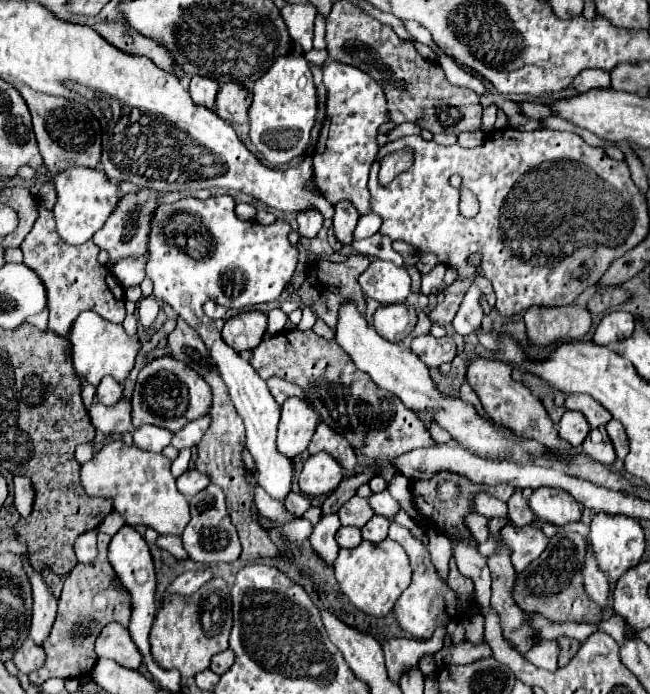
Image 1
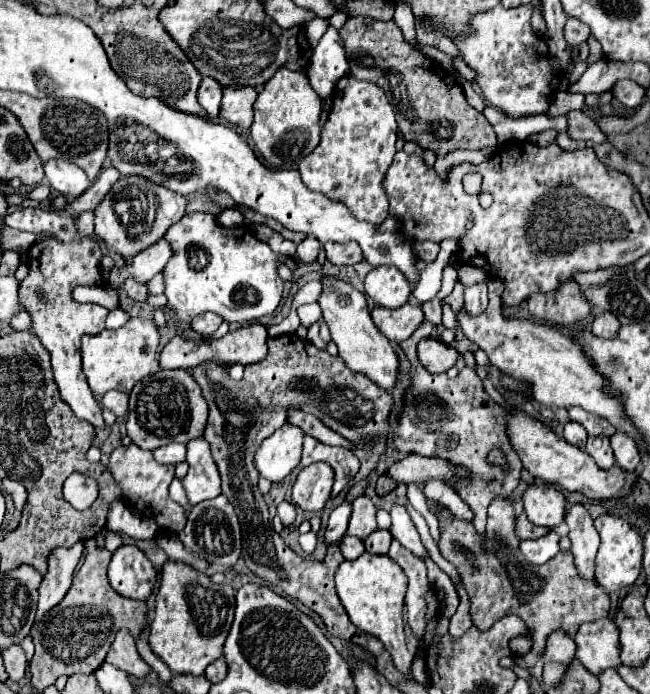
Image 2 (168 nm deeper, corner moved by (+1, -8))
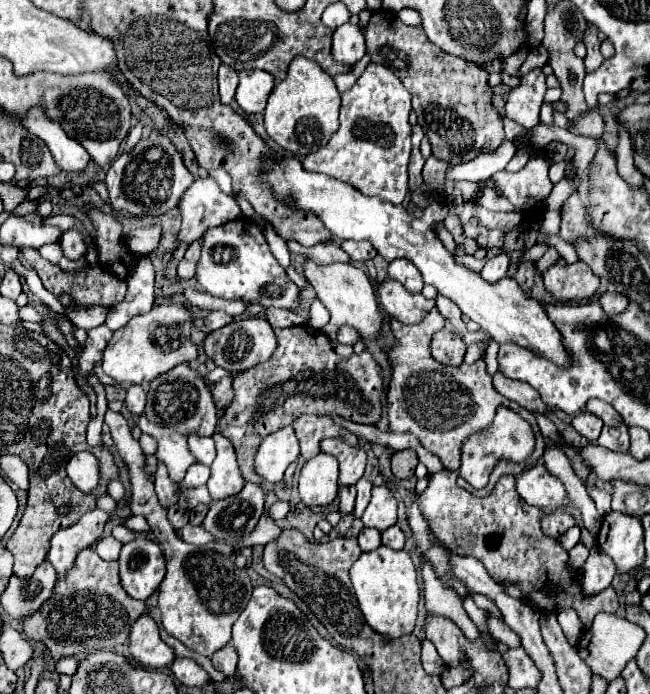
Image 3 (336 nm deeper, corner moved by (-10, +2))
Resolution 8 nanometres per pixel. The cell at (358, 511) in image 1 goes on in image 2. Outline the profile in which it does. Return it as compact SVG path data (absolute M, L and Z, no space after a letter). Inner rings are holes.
M359 495L353 501L353 515L349 521L347 535L355 535L359 539L365 539L373 531L377 531L377 519L375 519L377 507L367 495Z

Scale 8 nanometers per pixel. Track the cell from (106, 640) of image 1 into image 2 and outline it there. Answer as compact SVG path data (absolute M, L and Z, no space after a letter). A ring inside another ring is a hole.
M121 629L107 653L107 659L111 665L119 667L121 671L125 671L127 675L133 677L145 677L151 669L147 667L147 663L141 659L141 655L137 653L137 645L135 639L131 637L129 629Z

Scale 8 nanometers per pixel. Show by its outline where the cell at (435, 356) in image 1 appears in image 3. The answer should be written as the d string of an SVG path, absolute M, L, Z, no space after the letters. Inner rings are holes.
M440 329L438 333L434 333L430 347L432 347L432 357L442 365L458 367L464 361L466 343L462 341L460 335L448 329Z

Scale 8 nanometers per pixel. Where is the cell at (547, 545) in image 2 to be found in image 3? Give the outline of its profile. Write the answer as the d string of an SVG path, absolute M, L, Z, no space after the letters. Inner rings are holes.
M574 525L572 529L568 529L566 533L562 533L562 535L558 537L560 545L562 545L566 551L572 549L572 547L578 543L578 539L580 539L580 527L578 527L578 525Z

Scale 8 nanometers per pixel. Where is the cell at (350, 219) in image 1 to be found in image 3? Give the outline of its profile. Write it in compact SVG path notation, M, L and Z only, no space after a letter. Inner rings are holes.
M344 241L342 249L350 255L352 261L368 261L376 255L376 249L368 241Z

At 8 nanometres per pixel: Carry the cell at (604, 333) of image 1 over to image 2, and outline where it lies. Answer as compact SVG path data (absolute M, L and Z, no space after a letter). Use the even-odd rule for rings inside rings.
M601 313L593 319L593 335L601 337L601 339L613 339L613 335L617 335L621 323L617 321L617 317L613 313Z

